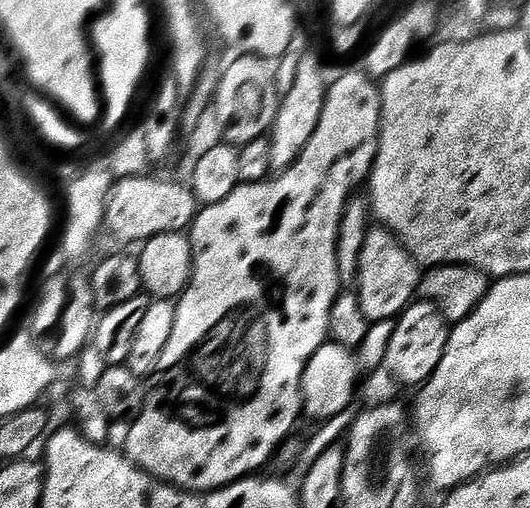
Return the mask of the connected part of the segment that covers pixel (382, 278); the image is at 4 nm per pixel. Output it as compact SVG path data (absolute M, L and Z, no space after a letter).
M371 228L365 236L359 261L357 293L361 300L361 312L365 312L368 323L384 322L399 315L416 301L421 277L420 263L405 249L398 238L386 228Z

